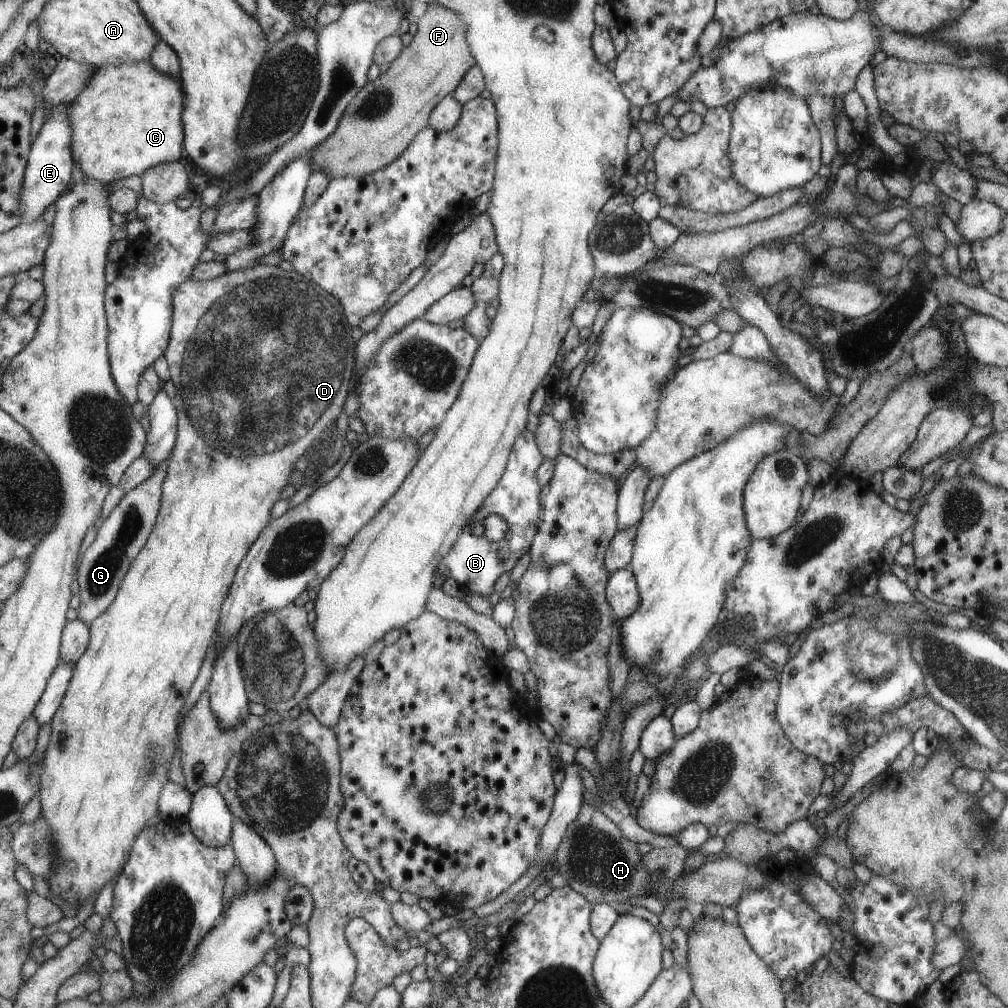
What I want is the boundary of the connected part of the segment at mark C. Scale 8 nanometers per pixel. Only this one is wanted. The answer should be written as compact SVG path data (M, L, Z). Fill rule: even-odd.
M148 60L119 66L104 64L95 68L83 92L69 104L70 121L74 128L72 149L81 175L102 183L113 183L133 174L140 175L146 168L156 164L177 161L184 137L181 80L159 72Z

